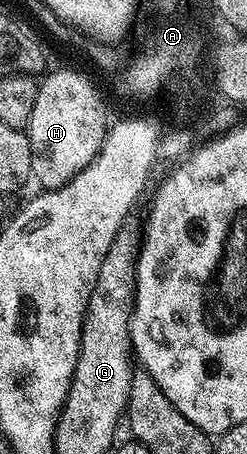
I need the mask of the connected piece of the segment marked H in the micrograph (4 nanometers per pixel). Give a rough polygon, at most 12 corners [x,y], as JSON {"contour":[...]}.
{"contour":[[77,70],[38,85],[33,179],[62,188],[102,149],[106,108]]}

